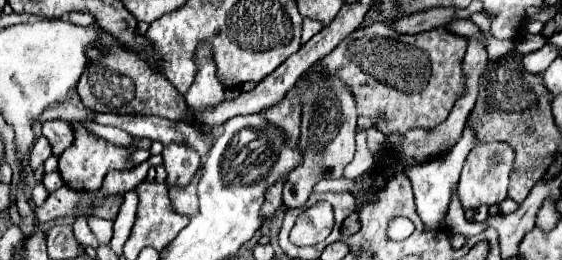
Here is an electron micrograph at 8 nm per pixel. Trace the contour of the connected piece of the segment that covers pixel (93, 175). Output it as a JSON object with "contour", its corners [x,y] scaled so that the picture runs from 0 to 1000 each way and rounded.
{"contour":[[[128,469],[125,485],[128,485],[128,500],[132,500],[132,546],[128,546],[128,562],[121,562],[121,569],[107,592],[103,662],[107,662],[110,692],[114,692],[114,708],[117,708],[121,723],[128,723],[128,731],[139,731],[139,738],[146,738],[146,731],[157,731],[157,738],[174,731],[174,723],[181,715],[181,700],[185,700],[185,677],[189,677],[192,654],[199,654],[199,646],[203,646],[203,654],[235,654],[238,631],[235,631],[235,615],[231,615],[231,592],[235,592],[238,577],[246,577],[246,569],[260,569],[260,577],[263,577],[267,554],[270,554],[267,531],[242,531],[231,569],[221,569],[221,562],[206,562],[206,554],[199,554],[199,546],[189,546],[185,531],[167,523],[167,515],[153,492],[153,477],[146,477],[146,469]]]}

